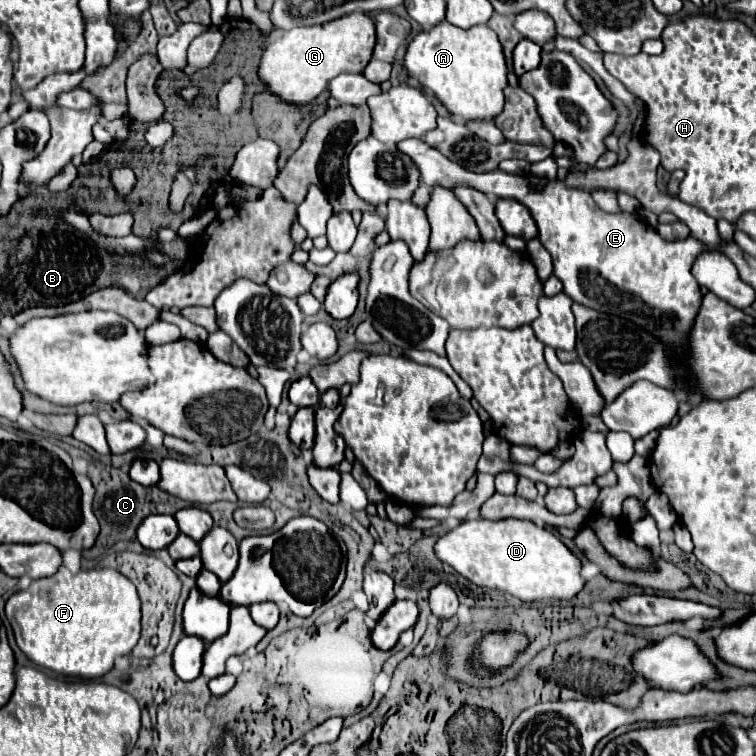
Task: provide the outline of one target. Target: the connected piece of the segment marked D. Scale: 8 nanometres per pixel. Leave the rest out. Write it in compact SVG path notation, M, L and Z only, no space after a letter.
M466 520L438 538L434 554L440 562L452 566L472 584L508 592L520 600L570 600L584 586L580 560L556 538L552 530L540 528L528 520Z

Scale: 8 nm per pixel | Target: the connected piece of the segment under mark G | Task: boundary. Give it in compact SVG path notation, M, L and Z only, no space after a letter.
M352 12L338 20L316 26L298 26L284 32L278 40L272 40L262 56L258 76L268 84L276 96L290 104L310 104L322 94L328 82L342 74L360 74L372 58L376 44L376 24L364 12Z

